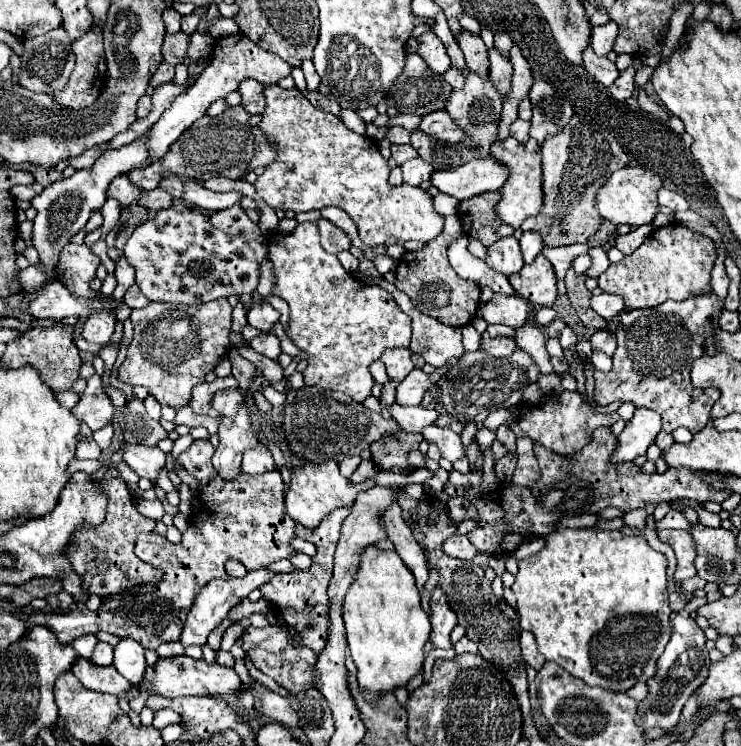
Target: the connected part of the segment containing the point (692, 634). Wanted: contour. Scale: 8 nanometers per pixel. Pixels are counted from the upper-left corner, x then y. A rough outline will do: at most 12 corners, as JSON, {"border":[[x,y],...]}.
{"border":[[671,614],[671,640],[647,680],[639,724],[673,730],[709,672],[707,638],[690,616]]}

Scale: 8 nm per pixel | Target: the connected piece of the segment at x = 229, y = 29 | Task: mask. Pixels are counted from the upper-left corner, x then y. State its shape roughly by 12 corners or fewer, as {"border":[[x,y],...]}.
{"border":[[229,18],[211,24],[209,34],[215,40],[239,34],[239,26]]}

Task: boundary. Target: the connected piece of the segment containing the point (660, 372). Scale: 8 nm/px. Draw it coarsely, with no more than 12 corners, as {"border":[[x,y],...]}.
{"border":[[715,294],[625,310],[597,404],[655,410],[693,434],[715,388],[691,356],[717,354]]}

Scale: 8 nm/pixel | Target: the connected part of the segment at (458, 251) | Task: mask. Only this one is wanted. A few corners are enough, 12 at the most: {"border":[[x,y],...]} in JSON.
{"border":[[462,236],[448,247],[448,261],[461,278],[497,294],[515,294],[507,276],[467,250]]}

